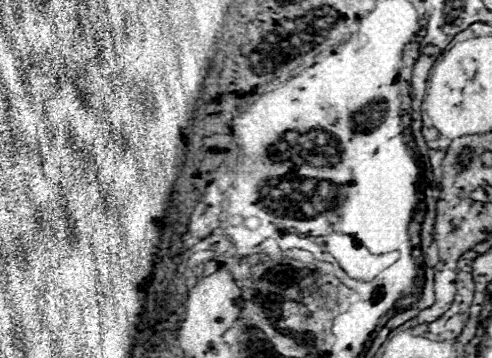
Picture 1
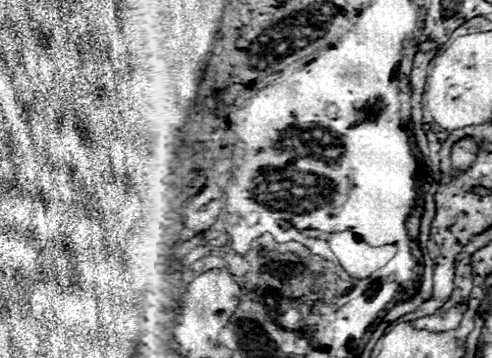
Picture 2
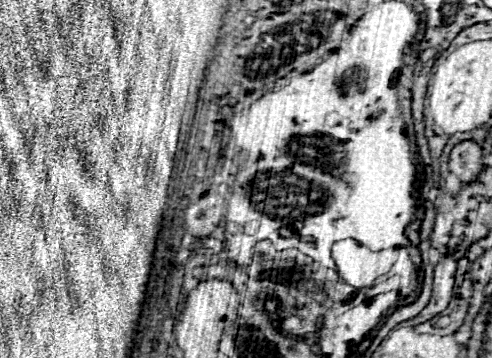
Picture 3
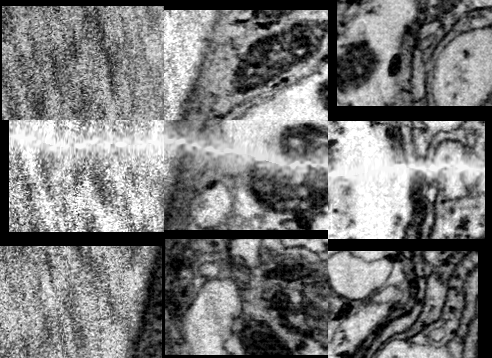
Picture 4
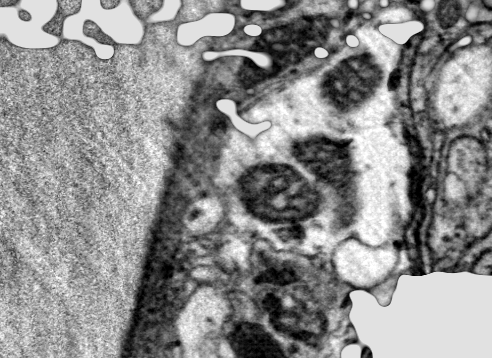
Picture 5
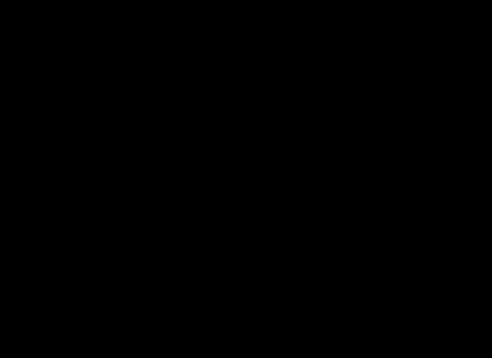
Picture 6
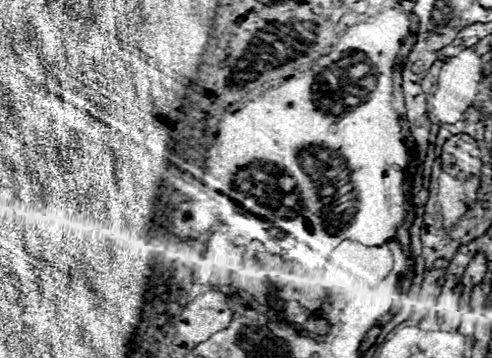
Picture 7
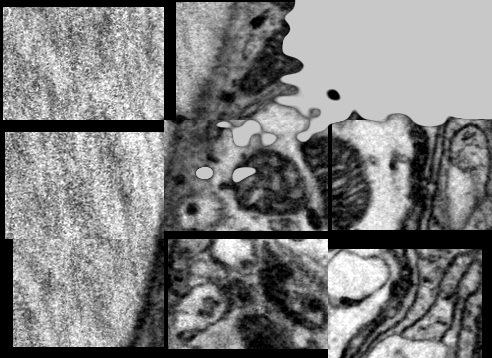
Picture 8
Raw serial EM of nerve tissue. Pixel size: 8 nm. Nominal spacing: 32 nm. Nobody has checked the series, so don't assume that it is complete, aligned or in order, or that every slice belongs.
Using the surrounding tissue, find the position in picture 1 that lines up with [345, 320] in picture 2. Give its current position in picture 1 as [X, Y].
[346, 326]

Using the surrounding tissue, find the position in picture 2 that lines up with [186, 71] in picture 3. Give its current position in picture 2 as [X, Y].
[184, 65]

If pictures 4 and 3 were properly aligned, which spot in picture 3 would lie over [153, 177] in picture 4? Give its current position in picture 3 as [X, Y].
[136, 185]

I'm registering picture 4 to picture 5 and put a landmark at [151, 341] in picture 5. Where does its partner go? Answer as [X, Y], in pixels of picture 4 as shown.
[156, 348]

